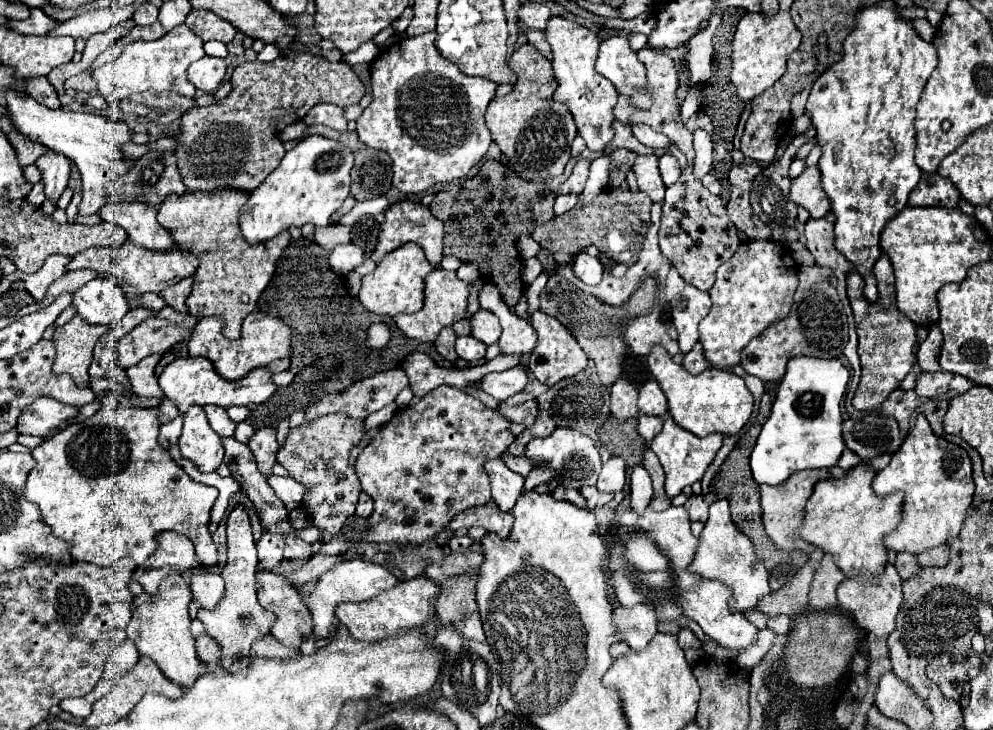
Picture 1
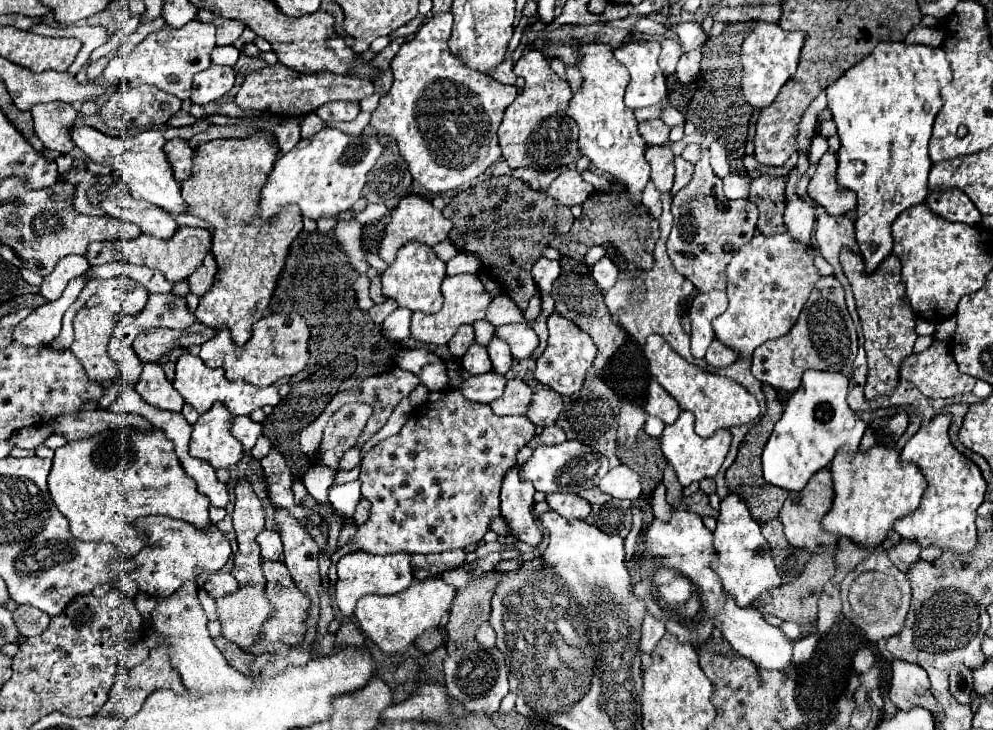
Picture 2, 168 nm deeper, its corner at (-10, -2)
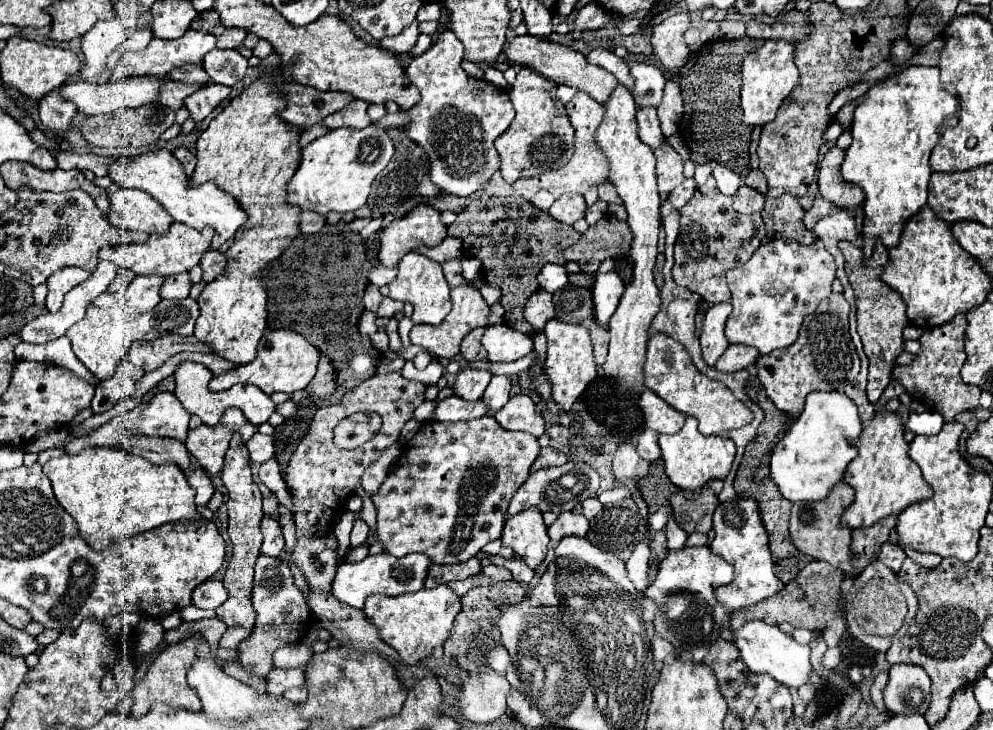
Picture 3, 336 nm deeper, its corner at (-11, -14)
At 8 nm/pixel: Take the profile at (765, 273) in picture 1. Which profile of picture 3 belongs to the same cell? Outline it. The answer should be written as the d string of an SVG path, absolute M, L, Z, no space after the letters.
M784 238L762 244L746 264L726 272L732 292L732 314L726 320L728 342L752 346L760 356L794 344L804 316L812 314L822 298L828 298L834 278L834 258L818 244L800 246Z

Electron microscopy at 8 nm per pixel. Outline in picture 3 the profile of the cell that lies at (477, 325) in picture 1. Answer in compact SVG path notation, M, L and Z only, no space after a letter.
M492 376L488 388L486 388L484 396L482 396L482 400L488 404L492 414L498 412L508 402L510 388L512 388L512 384L510 384L508 376Z

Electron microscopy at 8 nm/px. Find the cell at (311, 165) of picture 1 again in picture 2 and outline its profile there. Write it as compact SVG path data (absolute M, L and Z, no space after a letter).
M323 128L311 138L299 140L291 152L277 156L275 168L261 192L261 216L273 218L279 210L283 210L283 206L289 204L297 204L301 214L313 220L351 210L351 206L361 198L367 172L385 148L387 140L371 130L353 136L341 132L339 128Z

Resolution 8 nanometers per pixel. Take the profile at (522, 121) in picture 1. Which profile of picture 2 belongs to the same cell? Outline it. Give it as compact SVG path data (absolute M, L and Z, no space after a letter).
M527 50L513 66L513 72L525 80L523 92L505 110L505 118L499 126L501 156L511 168L555 170L567 168L575 162L577 150L577 126L567 116L567 102L571 100L571 88L549 66L549 60L539 50Z

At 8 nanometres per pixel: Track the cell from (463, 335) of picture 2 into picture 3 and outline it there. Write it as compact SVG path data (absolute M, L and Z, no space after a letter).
M474 328L468 336L464 336L462 344L460 344L460 356L468 362L478 362L478 360L486 360L484 354L484 346L480 344L480 338L484 334L484 328Z

